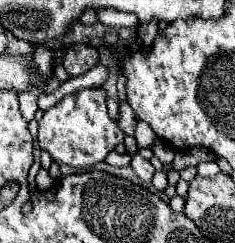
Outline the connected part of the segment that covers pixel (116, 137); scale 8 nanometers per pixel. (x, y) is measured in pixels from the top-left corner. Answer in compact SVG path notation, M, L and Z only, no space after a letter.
M84 88L76 94L64 96L60 102L48 108L44 112L44 118L38 122L38 146L46 150L54 162L82 170L94 166L96 162L102 162L106 154L122 142L122 138L124 132L108 116L104 88Z

